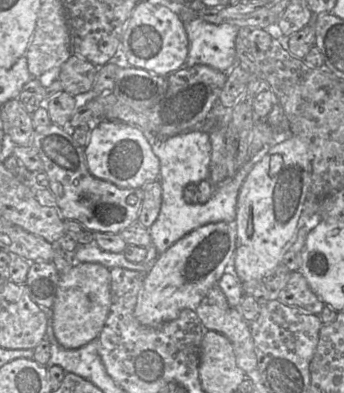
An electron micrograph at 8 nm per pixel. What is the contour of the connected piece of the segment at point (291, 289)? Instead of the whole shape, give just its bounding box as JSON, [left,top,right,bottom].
[278,271,325,315]

